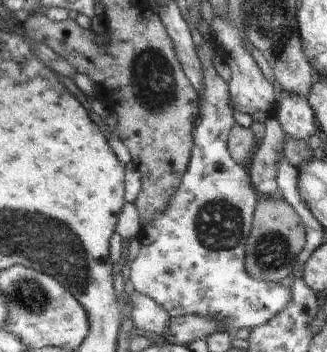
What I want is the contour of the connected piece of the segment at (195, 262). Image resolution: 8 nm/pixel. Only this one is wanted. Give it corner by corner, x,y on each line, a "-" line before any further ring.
202,41
197,44
195,52
201,65
201,98
198,98
197,118
191,130
193,144
190,157
175,194
167,202
167,208
155,214
147,226
140,226
136,234
139,251
135,259
124,267
124,276
129,277
135,292
149,296
170,317
207,316
223,322
227,331
232,333
239,328
255,328
265,324
285,308
291,291
280,283
256,281
245,272
242,263
243,244
251,228
255,203
260,196
251,186
245,167
239,166
227,150
227,137
234,122
228,104
227,85
211,63
213,50
210,43

